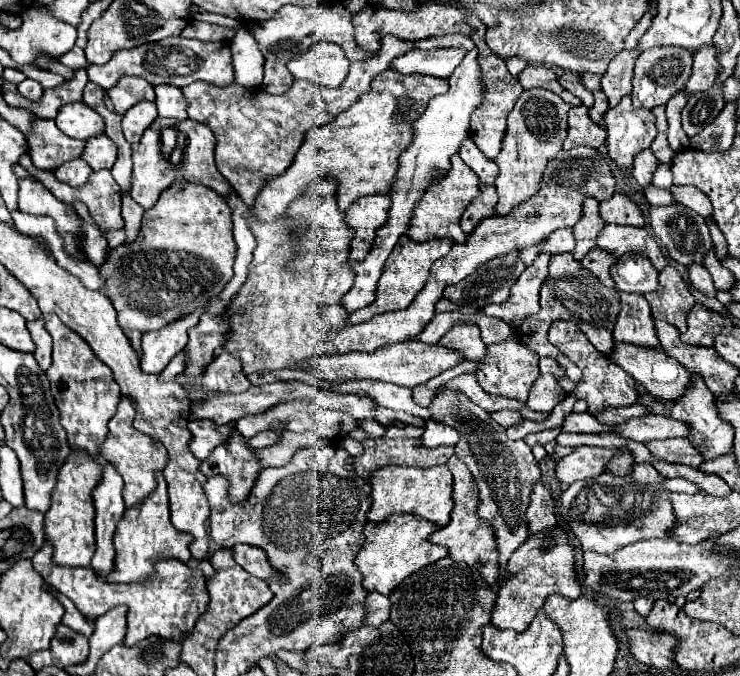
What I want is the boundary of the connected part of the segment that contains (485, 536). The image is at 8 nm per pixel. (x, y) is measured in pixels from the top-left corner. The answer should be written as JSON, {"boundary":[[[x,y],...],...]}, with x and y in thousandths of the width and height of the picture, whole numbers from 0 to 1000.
{"boundary":[[[611,675],[603,683],[603,689],[605,689],[605,695],[614,704],[614,719],[611,719],[614,722],[611,725],[614,751],[611,751],[608,775],[603,781],[597,781],[597,784],[589,784],[581,793],[581,802],[600,808],[611,828],[630,831],[635,840],[646,843],[657,861],[662,861],[662,864],[668,864],[668,870],[673,870],[673,864],[678,861],[678,852],[676,852],[676,837],[673,837],[673,817],[670,817],[670,802],[668,802],[668,784],[654,769],[649,769],[646,760],[643,760],[646,719],[638,710],[635,695],[630,692],[630,686],[619,675]]]}

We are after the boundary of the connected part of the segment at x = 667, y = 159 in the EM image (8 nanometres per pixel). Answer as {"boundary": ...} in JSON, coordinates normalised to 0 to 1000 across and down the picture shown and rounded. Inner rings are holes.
{"boundary":[[[889,195],[889,201],[884,204],[884,210],[881,210],[878,219],[881,219],[884,231],[889,234],[889,240],[895,240],[895,243],[905,243],[905,240],[908,240],[911,225],[908,225],[908,219],[903,216],[903,207],[900,207],[900,198],[897,198],[897,195]]]}

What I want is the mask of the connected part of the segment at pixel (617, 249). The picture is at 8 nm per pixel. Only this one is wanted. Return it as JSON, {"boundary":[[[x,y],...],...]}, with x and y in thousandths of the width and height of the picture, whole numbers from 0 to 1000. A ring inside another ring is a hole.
{"boundary":[[[819,331],[811,340],[808,352],[805,352],[805,364],[816,367],[824,376],[830,376],[832,382],[838,382],[838,379],[843,379],[849,373],[873,376],[889,399],[895,399],[900,393],[900,385],[897,385],[897,379],[892,373],[889,358],[870,337]]]}

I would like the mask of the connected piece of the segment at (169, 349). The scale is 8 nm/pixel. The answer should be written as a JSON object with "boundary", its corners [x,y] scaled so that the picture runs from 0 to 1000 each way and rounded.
{"boundary":[[[262,459],[257,467],[249,467],[219,488],[195,491],[192,494],[192,527],[189,544],[200,553],[214,553],[224,544],[224,538],[251,515],[254,509],[254,485],[268,479],[273,459]]]}

